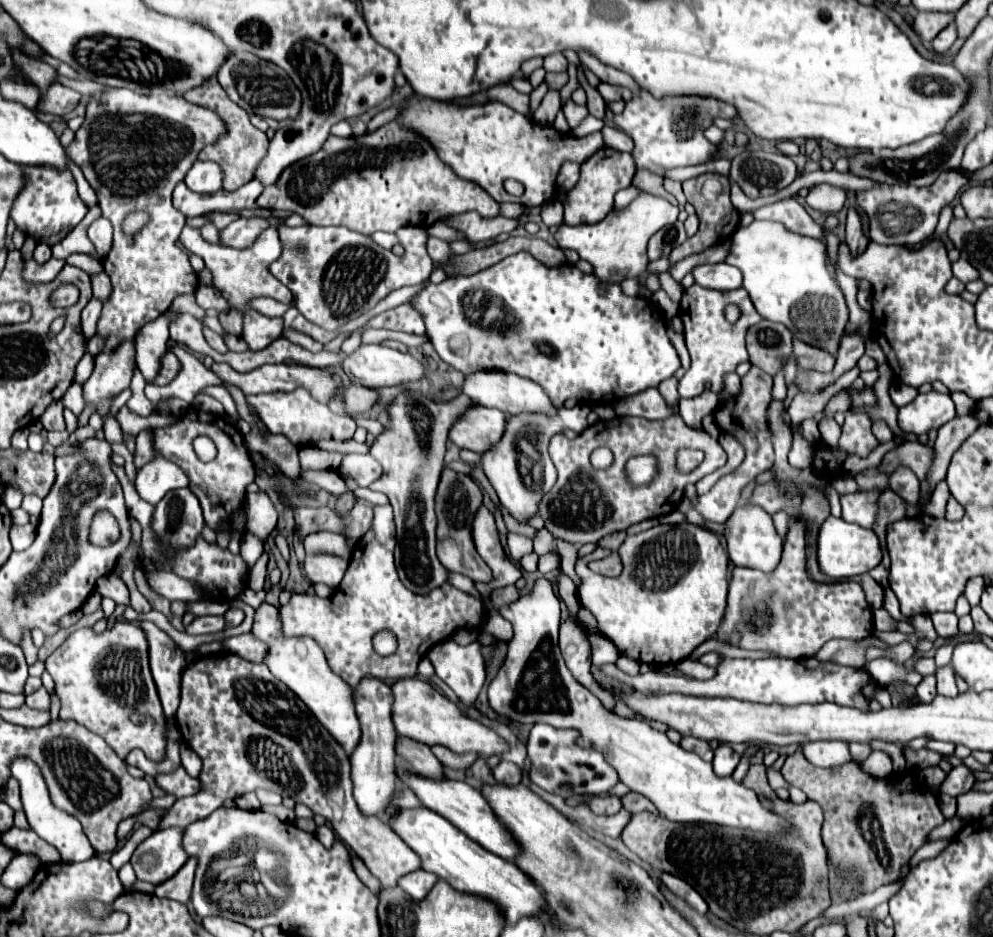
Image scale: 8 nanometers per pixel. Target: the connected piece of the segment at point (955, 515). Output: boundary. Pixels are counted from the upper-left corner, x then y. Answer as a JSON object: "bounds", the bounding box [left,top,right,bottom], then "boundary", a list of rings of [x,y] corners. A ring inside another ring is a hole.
{"bounds":[946,496,964,520],"boundary":[[[950,496],[950,500],[948,500],[948,506],[946,506],[946,520],[960,520],[964,516],[964,512],[962,512],[962,506]]]}

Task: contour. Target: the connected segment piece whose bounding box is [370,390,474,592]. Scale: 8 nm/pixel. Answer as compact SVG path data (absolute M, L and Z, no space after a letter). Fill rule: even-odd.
M414 390L398 392L386 408L390 424L370 446L370 454L384 468L384 474L370 484L370 490L384 492L390 498L396 520L396 568L402 584L406 584L412 592L430 592L430 588L446 582L448 570L436 556L434 494L444 468L450 426L460 418L464 408L472 404L474 402L464 394L460 394L454 402L440 404Z

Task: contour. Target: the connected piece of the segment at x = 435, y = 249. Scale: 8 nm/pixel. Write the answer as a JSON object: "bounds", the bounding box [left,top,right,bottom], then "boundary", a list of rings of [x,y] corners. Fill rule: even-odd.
{"bounds":[426,238,452,264],"boundary":[[[430,238],[428,244],[426,244],[426,250],[428,250],[430,258],[434,260],[434,264],[444,264],[452,256],[450,246],[444,240],[438,240],[438,238]]]}

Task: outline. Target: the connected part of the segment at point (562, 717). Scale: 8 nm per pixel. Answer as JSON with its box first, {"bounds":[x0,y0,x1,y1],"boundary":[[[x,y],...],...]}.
{"bounds":[488,578,790,832],"boundary":[[[538,578],[532,586],[532,590],[516,604],[500,608],[502,616],[512,622],[514,626],[514,638],[508,642],[508,656],[498,674],[492,678],[488,684],[488,704],[490,708],[514,722],[520,724],[550,724],[560,730],[576,730],[580,736],[576,744],[586,750],[596,750],[604,754],[606,762],[618,772],[620,782],[624,782],[630,790],[640,792],[646,796],[658,812],[668,818],[670,822],[712,822],[712,824],[726,824],[734,828],[752,828],[752,830],[762,830],[762,832],[784,832],[790,830],[790,824],[776,816],[774,812],[766,810],[758,796],[748,790],[746,786],[734,782],[730,776],[720,778],[714,774],[712,764],[704,762],[700,756],[694,752],[688,752],[680,748],[678,744],[672,744],[664,732],[658,732],[650,728],[644,720],[638,718],[620,718],[614,712],[608,712],[602,702],[582,684],[574,680],[570,670],[564,664],[564,658],[558,648],[558,626],[560,626],[560,598],[554,590],[554,584],[548,578]]]}

